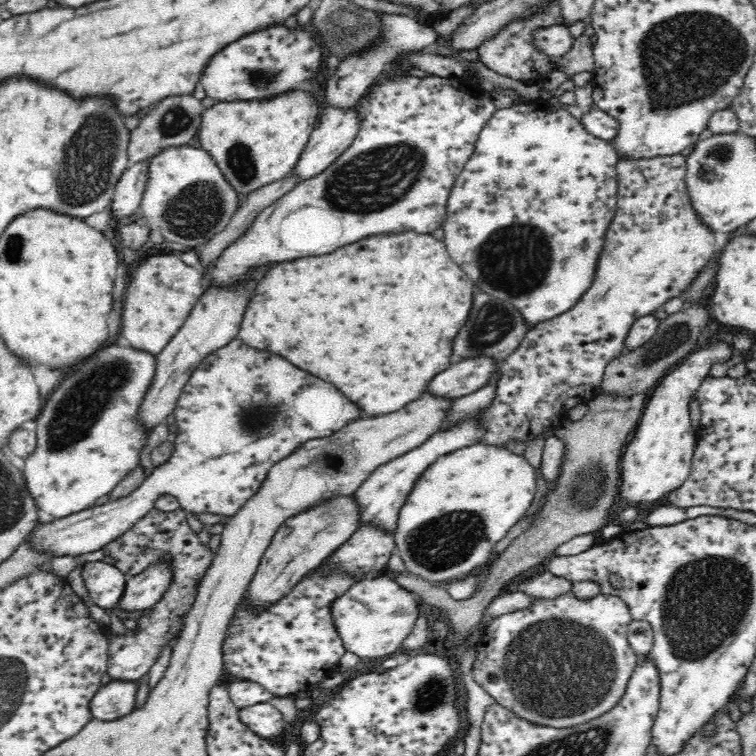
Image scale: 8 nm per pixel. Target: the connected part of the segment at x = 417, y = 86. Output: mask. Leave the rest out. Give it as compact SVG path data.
M400 75L377 80L355 106L360 128L352 145L322 174L298 182L290 192L264 207L244 236L226 247L207 274L203 274L205 285L230 284L260 264L328 254L366 236L398 234L402 230L432 234L436 226L441 228L444 224L456 177L475 151L484 125L497 111L492 97L492 92L456 75L448 78Z

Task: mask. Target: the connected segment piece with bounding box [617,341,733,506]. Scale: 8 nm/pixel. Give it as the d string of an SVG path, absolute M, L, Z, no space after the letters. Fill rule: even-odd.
M724 342L710 344L693 352L650 391L644 416L625 446L620 466L621 484L617 491L621 501L629 506L652 504L680 488L690 477L691 462L696 448L695 426L689 414L691 399L700 384L711 373L716 362L728 361L733 349Z

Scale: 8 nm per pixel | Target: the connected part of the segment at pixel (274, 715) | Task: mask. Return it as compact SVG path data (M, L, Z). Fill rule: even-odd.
M270 702L252 704L239 709L240 720L258 736L279 738L284 728L284 718L278 708Z

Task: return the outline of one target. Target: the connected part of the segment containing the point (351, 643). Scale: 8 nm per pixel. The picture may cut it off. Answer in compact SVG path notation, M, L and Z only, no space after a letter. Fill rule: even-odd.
M382 574L374 578L362 578L356 581L342 596L330 604L330 614L336 627L338 638L342 639L344 652L351 652L360 659L384 658L400 653L402 641L412 632L419 618L418 610L422 605L414 600L412 593L402 588L390 575Z

